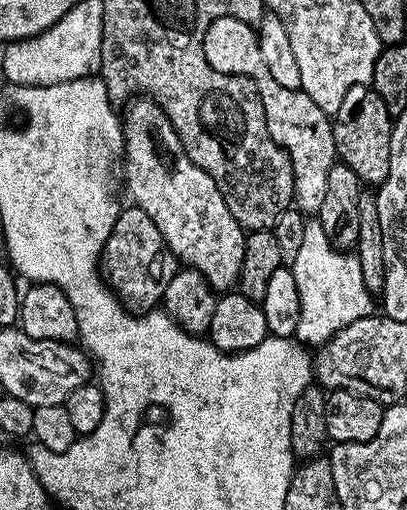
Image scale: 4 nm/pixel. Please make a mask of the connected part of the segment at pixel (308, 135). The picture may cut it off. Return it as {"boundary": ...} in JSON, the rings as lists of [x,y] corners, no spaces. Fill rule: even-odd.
{"boundary":[[[217,17],[213,25],[205,33],[203,42],[205,61],[217,73],[226,75],[245,75],[257,85],[257,93],[261,97],[261,105],[265,109],[265,121],[269,125],[269,137],[279,147],[287,151],[289,161],[293,165],[294,206],[304,216],[314,216],[321,208],[325,192],[328,190],[329,171],[337,162],[335,154],[335,128],[332,120],[301,89],[284,89],[277,85],[277,80],[269,73],[265,65],[265,56],[261,53],[259,32],[252,24],[237,21],[237,17]]]}

